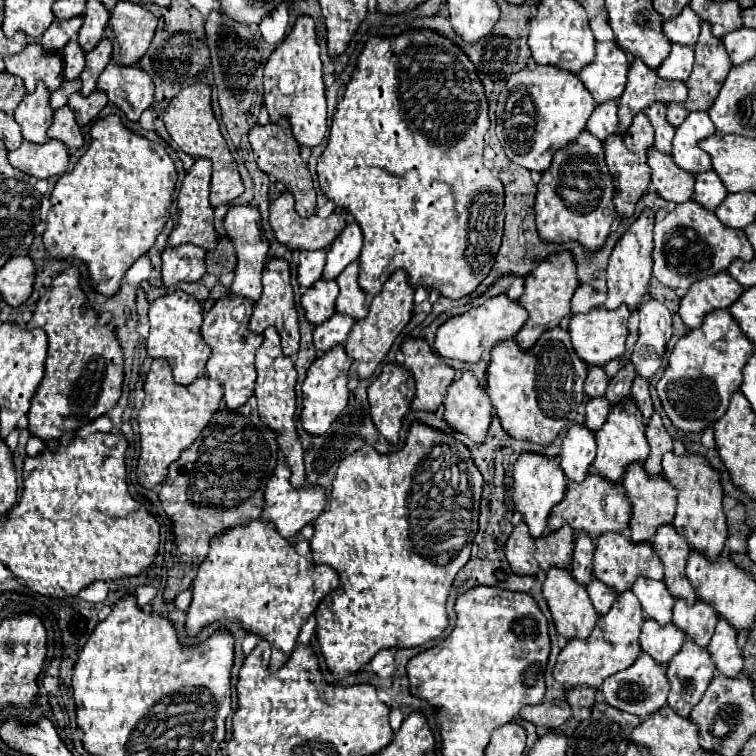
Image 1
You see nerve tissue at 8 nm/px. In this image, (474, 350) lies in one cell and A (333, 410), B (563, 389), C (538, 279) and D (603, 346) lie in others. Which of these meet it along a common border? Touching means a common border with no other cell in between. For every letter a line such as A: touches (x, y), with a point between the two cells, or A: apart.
A: apart
B: touches (499, 342)
C: touches (526, 319)
D: apart

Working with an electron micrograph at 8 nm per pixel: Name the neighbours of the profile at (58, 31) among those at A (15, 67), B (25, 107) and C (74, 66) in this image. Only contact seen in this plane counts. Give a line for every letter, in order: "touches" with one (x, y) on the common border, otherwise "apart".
A: touches (46, 49)
B: apart
C: touches (66, 43)

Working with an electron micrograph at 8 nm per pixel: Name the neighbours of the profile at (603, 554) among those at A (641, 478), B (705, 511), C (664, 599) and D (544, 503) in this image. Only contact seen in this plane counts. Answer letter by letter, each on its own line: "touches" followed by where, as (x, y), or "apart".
A: touches (636, 542)
B: apart
C: touches (647, 577)
D: apart

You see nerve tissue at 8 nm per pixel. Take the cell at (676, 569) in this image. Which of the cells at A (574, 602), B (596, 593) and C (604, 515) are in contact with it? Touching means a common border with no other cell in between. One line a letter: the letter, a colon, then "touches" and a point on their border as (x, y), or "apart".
A: apart
B: apart
C: apart

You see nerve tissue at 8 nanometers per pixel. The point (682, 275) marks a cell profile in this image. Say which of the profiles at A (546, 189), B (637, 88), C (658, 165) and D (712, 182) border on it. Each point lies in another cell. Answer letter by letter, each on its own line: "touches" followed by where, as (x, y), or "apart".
A: apart
B: apart
C: touches (682, 201)
D: touches (702, 205)

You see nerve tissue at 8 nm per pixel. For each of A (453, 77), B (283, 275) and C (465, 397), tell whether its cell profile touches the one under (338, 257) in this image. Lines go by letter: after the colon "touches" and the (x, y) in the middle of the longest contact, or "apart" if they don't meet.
A: touches (362, 238)
B: apart
C: apart

